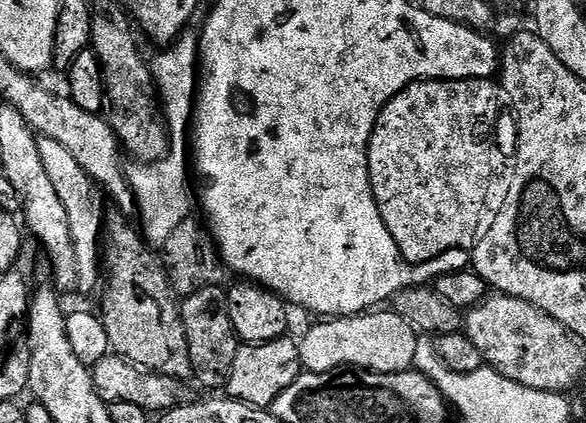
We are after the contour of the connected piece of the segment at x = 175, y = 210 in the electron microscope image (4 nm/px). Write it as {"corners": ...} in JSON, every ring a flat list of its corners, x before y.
{"corners":[[166,157,156,164,146,165,140,161,134,162,128,168,129,187,137,202,139,212,139,230,145,240,155,249,164,248,172,230,192,216,195,209,195,197,189,191,187,173,179,165,175,165,171,157]]}

